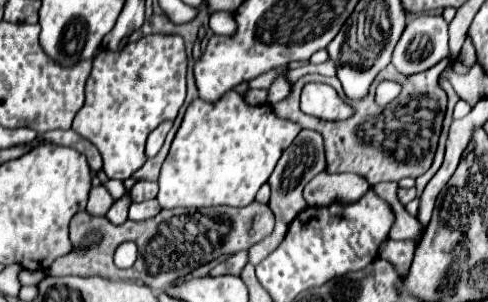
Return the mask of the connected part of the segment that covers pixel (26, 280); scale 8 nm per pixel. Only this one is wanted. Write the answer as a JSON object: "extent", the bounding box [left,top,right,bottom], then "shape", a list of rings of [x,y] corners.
{"extent":[21,270,45,286],"shape":[[[23,270],[23,273],[21,273],[21,285],[22,286],[28,286],[28,285],[37,285],[43,277],[45,277],[45,272],[41,270],[37,271],[29,271],[29,270]]]}

